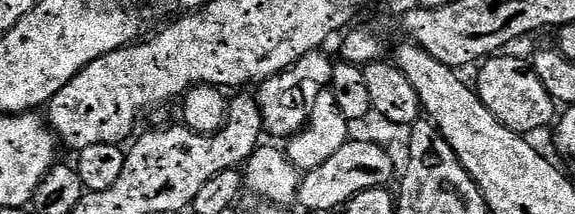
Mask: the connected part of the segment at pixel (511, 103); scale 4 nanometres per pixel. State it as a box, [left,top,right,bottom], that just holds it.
[476,52,556,136]

